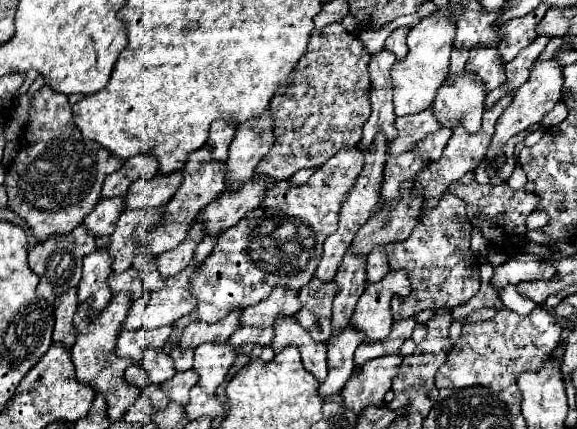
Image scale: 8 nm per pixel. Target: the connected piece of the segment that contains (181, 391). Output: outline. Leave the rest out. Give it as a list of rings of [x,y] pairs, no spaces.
[[[189,369],[189,371],[183,371],[183,373],[175,373],[169,381],[165,381],[161,385],[161,389],[169,395],[171,401],[179,403],[179,405],[187,405],[189,403],[189,389],[193,385],[197,385],[199,381],[199,375]]]

